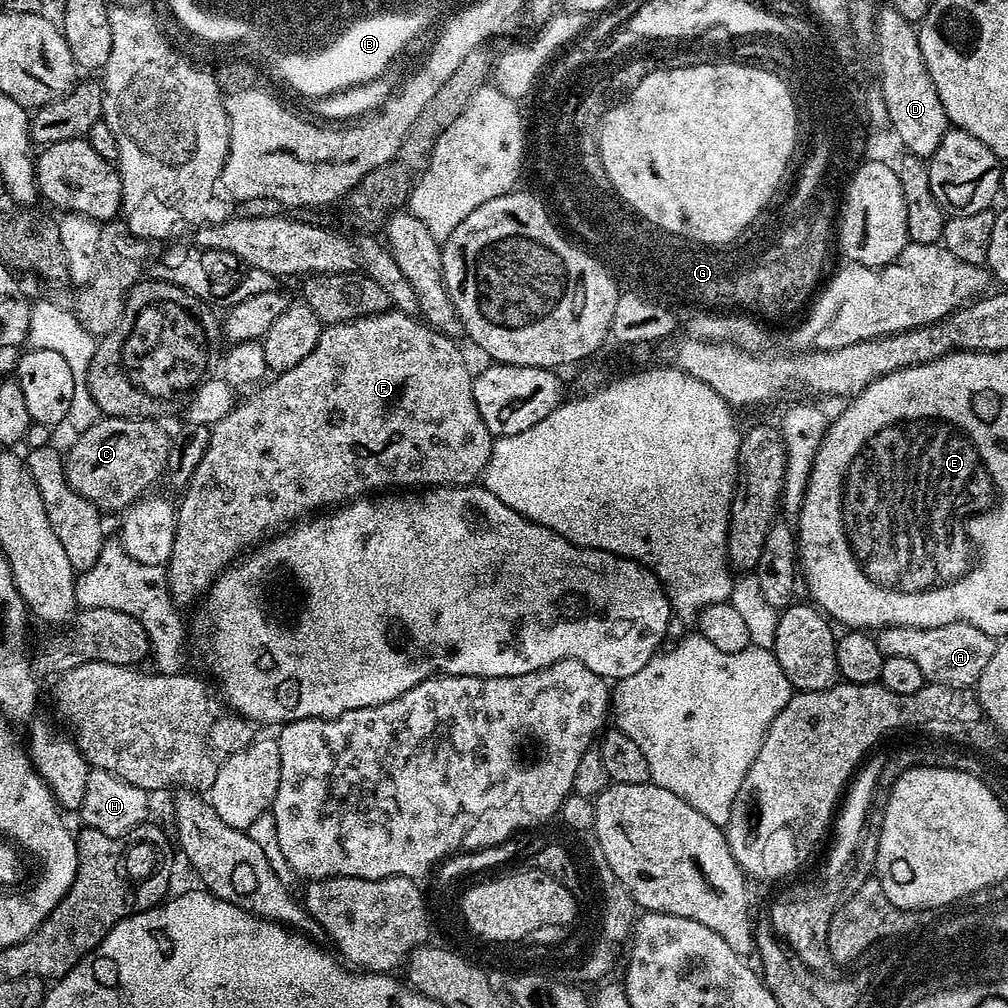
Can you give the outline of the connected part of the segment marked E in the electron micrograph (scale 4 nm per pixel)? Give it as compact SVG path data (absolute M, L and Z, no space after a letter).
M919 412L909 414L907 418L884 420L872 436L864 436L864 444L852 452L852 460L844 464L844 472L840 472L840 540L844 540L844 548L848 548L848 556L852 556L852 564L856 564L856 572L868 580L868 584L876 584L880 592L900 592L900 596L925 596L930 592L953 587L955 583L967 578L976 568L980 555L973 542L970 530L982 518L982 514L992 513L994 506L1004 501L1003 492L999 490L996 471L991 469L989 460L980 444L974 443L972 433L964 428L962 422L948 419L946 414Z

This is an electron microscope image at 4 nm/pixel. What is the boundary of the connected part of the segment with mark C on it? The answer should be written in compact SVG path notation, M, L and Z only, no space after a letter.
M126 416L97 420L75 437L77 440L73 442L72 449L66 452L64 472L68 484L96 505L101 513L120 514L131 508L163 472L165 475L174 452L174 448L168 445L167 434L156 424L159 423L152 418Z

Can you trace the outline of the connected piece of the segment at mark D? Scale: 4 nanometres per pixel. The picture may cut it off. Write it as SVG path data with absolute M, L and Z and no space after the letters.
M888 6L886 8L885 12L883 9L879 13L876 21L876 31L878 33L878 61L880 67L879 83L888 111L887 123L897 132L898 137L904 143L904 147L911 155L930 158L934 154L934 150L938 150L945 132L949 131L948 115L944 113L944 107L938 98L938 90L926 70L926 62L922 58L922 50L920 49L917 25L913 21L902 18L902 14L896 12L894 7Z

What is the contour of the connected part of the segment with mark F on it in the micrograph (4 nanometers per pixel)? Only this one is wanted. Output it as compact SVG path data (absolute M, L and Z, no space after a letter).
M399 310L374 312L341 324L329 324L321 331L318 346L314 346L314 350L310 350L310 354L306 354L306 358L302 358L298 366L272 378L276 380L269 379L263 387L256 390L261 392L254 393L249 400L241 399L230 410L230 414L226 414L226 418L211 425L212 437L206 446L206 454L202 454L198 470L194 470L188 480L188 487L183 489L181 496L184 497L178 500L174 550L166 565L173 601L181 606L198 599L200 595L201 599L211 589L216 577L225 568L235 564L245 550L261 543L269 534L279 533L309 514L319 513L329 506L340 506L377 490L420 490L425 486L475 485L483 477L484 467L488 465L494 437L486 422L482 422L482 414L478 414L478 406L472 393L474 372L473 369L468 369L456 343L453 337L445 336L443 332L421 322L416 316L407 316Z

